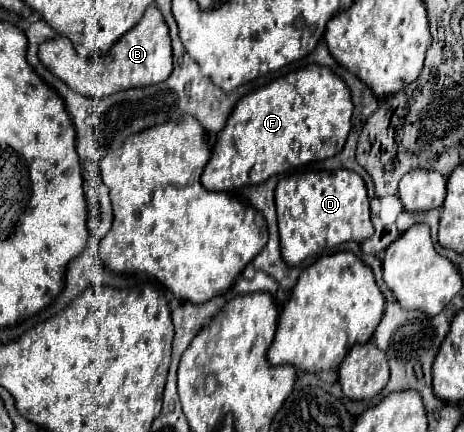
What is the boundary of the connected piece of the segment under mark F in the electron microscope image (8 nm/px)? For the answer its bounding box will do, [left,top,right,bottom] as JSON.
[201,65,351,191]

